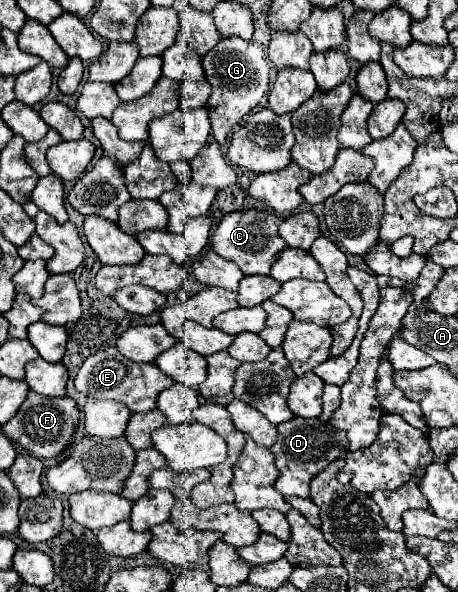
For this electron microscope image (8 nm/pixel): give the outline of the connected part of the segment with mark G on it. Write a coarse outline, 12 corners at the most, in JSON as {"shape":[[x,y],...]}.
{"shape":[[222,38],[202,56],[212,134],[232,128],[268,92],[258,44]]}

